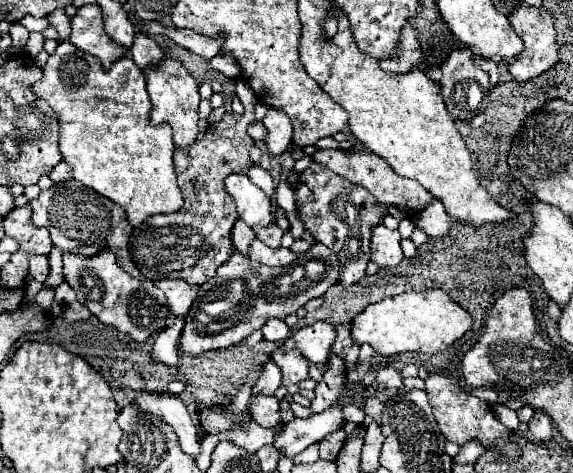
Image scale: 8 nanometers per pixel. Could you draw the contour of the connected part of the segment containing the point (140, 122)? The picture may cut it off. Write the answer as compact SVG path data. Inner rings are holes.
M66 40L59 43L54 55L48 57L42 71L44 77L32 85L32 91L40 99L46 99L60 115L60 153L64 161L72 167L74 179L118 203L126 211L128 221L134 227L138 227L150 215L178 211L184 201L176 185L176 173L172 163L172 129L168 125L150 123L150 99L146 93L142 69L136 67L130 57L122 57L112 65L110 71L104 71L98 57L76 49ZM118 75L124 75L126 83L118 83Z

